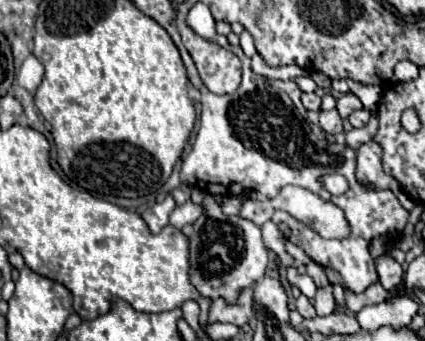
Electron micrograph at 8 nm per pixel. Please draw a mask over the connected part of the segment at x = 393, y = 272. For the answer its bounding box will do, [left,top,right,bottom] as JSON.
[377,256,403,290]

